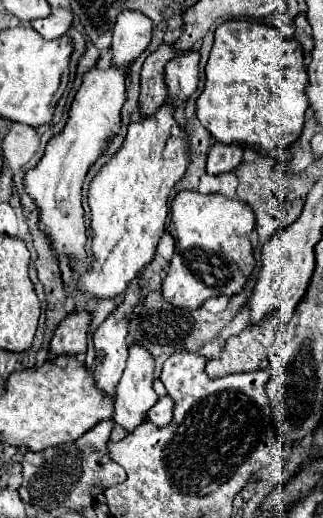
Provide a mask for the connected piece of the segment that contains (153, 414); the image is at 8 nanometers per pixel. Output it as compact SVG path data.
M164 396L164 398L160 398L150 410L148 410L148 420L152 422L152 424L156 424L156 426L166 426L166 424L170 424L170 420L172 420L172 410L174 410L174 402L172 402L172 398L170 396Z

